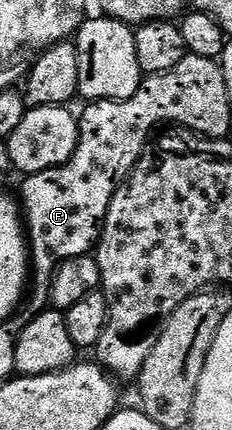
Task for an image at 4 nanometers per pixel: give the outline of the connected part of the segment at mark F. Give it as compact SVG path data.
M148 76L140 93L133 95L126 103L104 101L98 108L88 108L91 110L84 117L78 118L79 142L70 159L55 169L46 169L22 178L21 213L25 218L25 232L29 238L34 284L36 281L43 287L50 286L55 270L63 261L86 257L99 244L99 234L109 211L109 203L125 178L131 174L133 166L143 156L144 148L148 144L147 136L155 125L155 88L159 81L158 76Z

